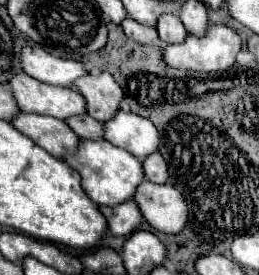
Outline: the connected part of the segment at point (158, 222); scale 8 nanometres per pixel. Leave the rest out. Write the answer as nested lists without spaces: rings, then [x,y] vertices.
[[[141,181],[133,201],[141,209],[145,221],[157,231],[179,233],[187,223],[187,205],[183,203],[183,195],[173,185]]]

